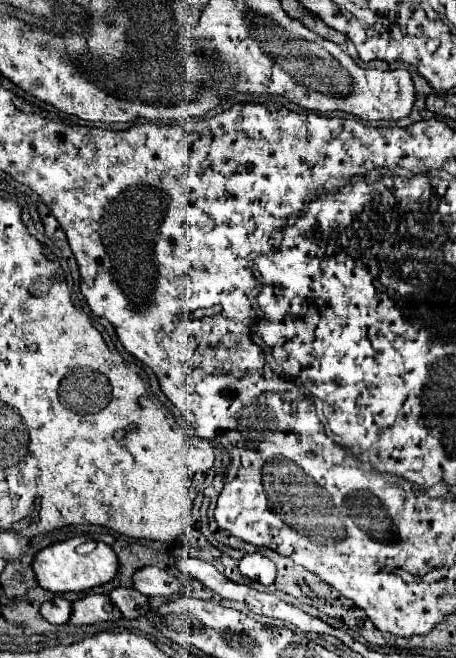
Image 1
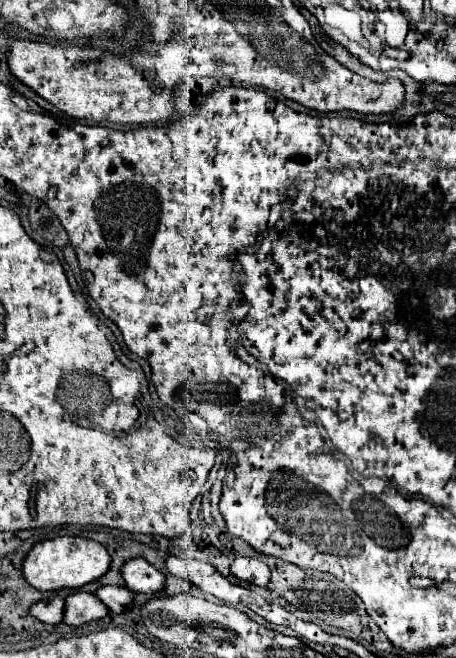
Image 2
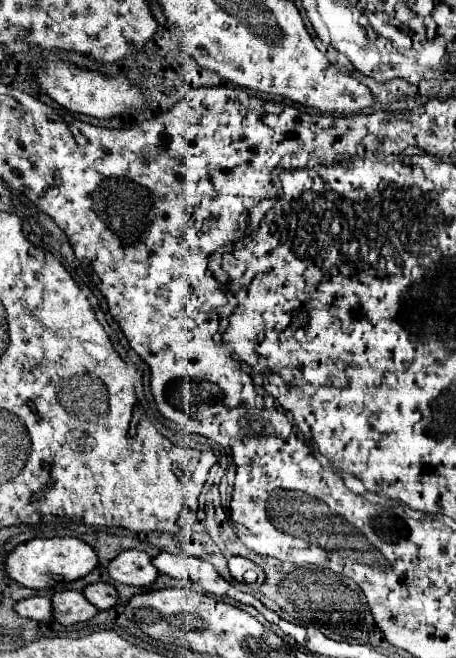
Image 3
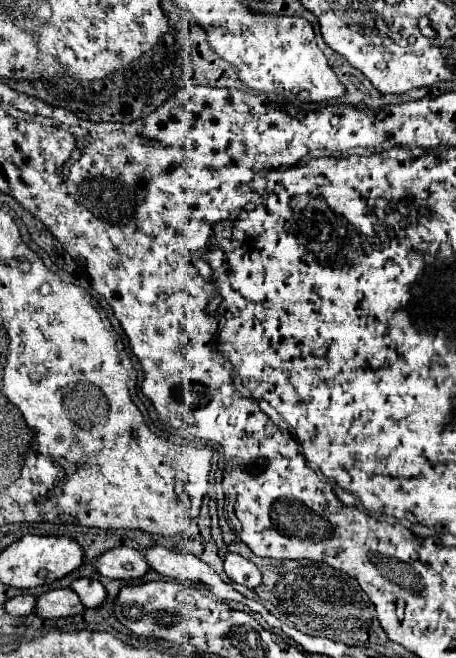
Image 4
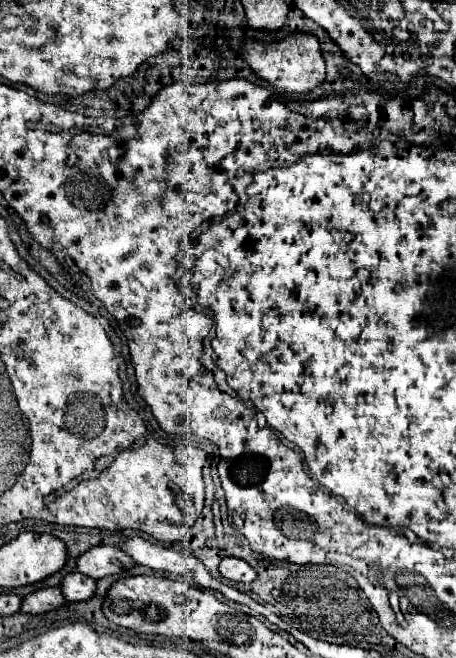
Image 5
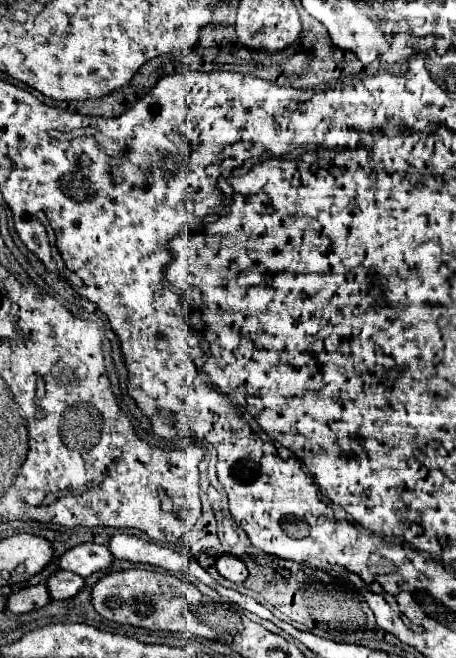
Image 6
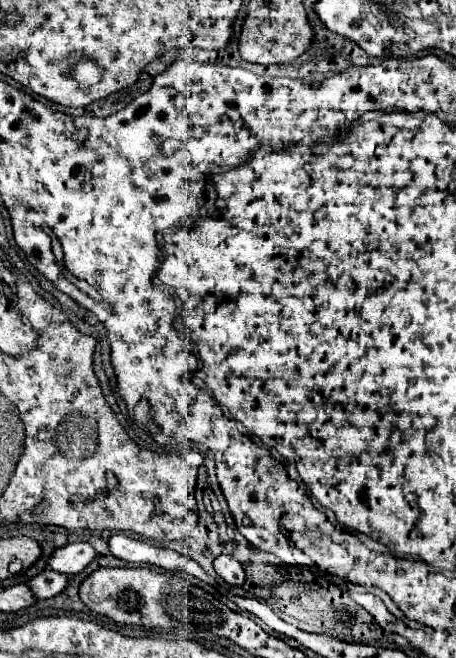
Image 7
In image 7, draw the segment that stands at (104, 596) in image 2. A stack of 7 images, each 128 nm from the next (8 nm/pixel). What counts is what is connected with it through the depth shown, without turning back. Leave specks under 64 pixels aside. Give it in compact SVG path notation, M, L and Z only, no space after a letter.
M48 568L28 580L28 588L32 590L32 594L38 600L52 598L52 596L60 594L66 588L66 584L68 584L68 576L60 576L60 572L52 572Z

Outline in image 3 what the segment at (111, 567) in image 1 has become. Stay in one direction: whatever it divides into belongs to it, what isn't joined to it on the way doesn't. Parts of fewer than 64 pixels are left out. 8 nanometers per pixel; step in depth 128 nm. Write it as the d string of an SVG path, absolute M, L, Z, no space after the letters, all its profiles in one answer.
M32 538L24 544L18 544L4 562L4 572L18 584L34 590L50 588L50 574L58 576L60 580L78 580L86 574L90 574L98 564L98 556L92 546L78 538Z

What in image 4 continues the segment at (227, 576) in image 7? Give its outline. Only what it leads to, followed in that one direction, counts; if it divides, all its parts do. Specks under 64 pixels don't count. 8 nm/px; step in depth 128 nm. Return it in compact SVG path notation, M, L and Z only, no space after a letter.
M228 554L224 560L224 572L232 582L244 584L248 588L256 588L262 582L262 574L254 562L240 554Z

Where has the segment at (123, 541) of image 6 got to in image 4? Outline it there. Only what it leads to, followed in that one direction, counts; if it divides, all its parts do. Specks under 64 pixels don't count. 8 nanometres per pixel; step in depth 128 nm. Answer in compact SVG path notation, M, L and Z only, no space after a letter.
M150 546L144 548L144 560L150 568L154 568L160 576L174 578L180 582L192 582L192 584L206 584L206 586L224 586L222 578L204 564L198 556L188 552L172 552L164 546Z

